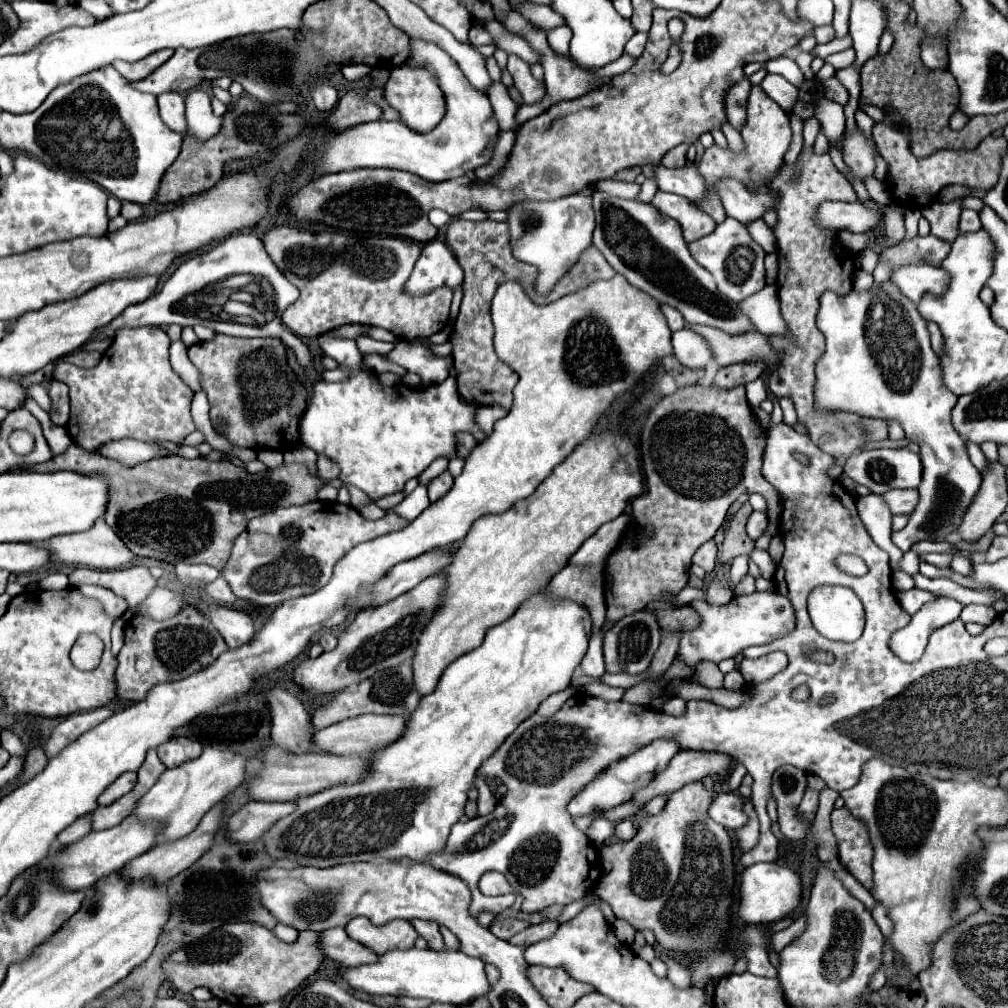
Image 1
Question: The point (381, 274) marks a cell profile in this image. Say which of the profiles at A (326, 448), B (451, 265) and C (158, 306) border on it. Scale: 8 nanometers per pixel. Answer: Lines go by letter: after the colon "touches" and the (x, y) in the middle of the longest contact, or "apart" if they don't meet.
A: touches (326, 332)
B: touches (427, 291)
C: touches (285, 278)

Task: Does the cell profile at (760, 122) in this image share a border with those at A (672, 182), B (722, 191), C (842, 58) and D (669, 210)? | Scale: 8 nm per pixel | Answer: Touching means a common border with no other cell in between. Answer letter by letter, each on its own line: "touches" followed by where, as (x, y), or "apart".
A: touches (703, 178)
B: touches (717, 194)
C: apart
D: touches (707, 213)

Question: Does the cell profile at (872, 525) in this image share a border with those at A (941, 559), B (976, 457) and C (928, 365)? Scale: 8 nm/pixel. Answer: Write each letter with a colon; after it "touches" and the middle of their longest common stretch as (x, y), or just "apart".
A: apart
B: apart
C: touches (895, 543)

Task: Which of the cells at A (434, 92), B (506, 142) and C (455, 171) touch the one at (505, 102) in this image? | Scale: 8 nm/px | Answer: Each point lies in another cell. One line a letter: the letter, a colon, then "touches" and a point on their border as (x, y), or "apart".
A: apart
B: touches (508, 130)
C: touches (493, 112)

